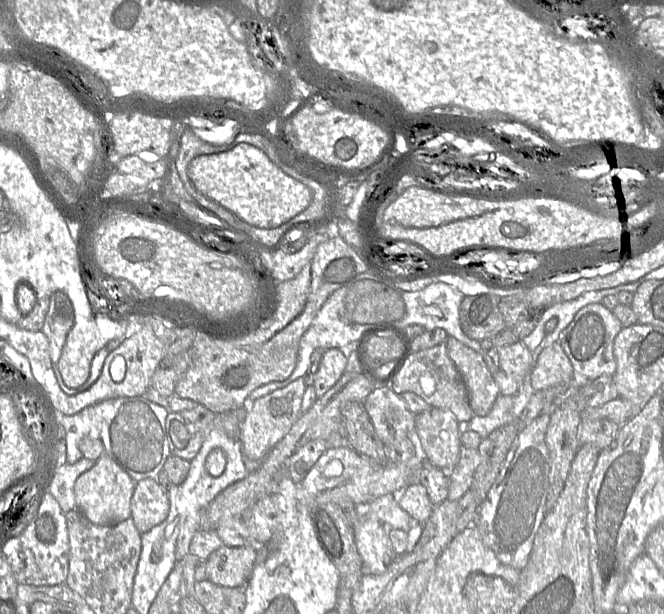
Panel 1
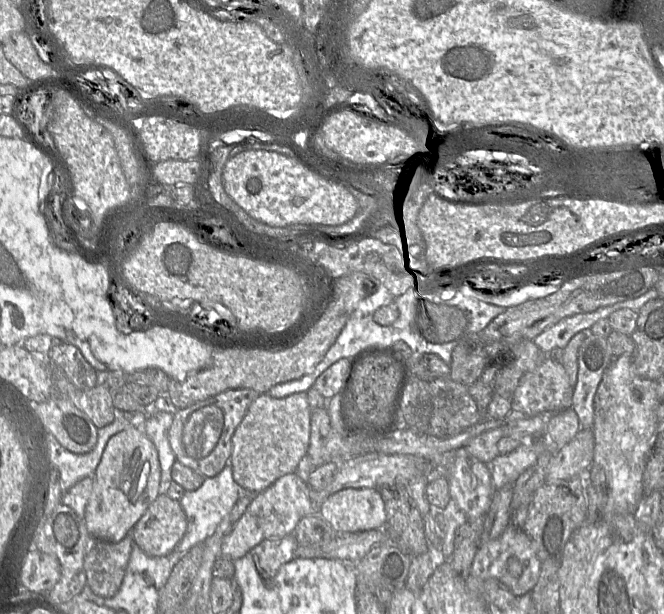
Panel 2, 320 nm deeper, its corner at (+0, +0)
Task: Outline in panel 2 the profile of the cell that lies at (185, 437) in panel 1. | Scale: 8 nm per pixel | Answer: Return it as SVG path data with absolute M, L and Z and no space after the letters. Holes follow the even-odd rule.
M229 389L191 406L179 409L173 415L168 440L176 461L200 473L204 478L214 477L229 463L232 436L249 406L260 396L252 389Z

